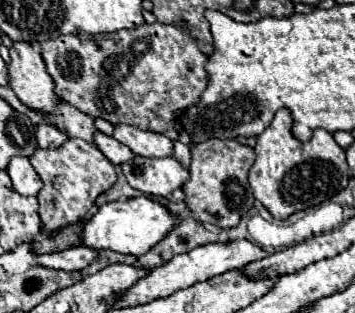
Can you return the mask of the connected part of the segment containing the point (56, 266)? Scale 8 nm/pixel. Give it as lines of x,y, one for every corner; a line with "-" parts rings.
75,246
63,252
53,254
35,254
35,260
39,266
53,268
53,270
83,270
97,258
97,250
87,246

